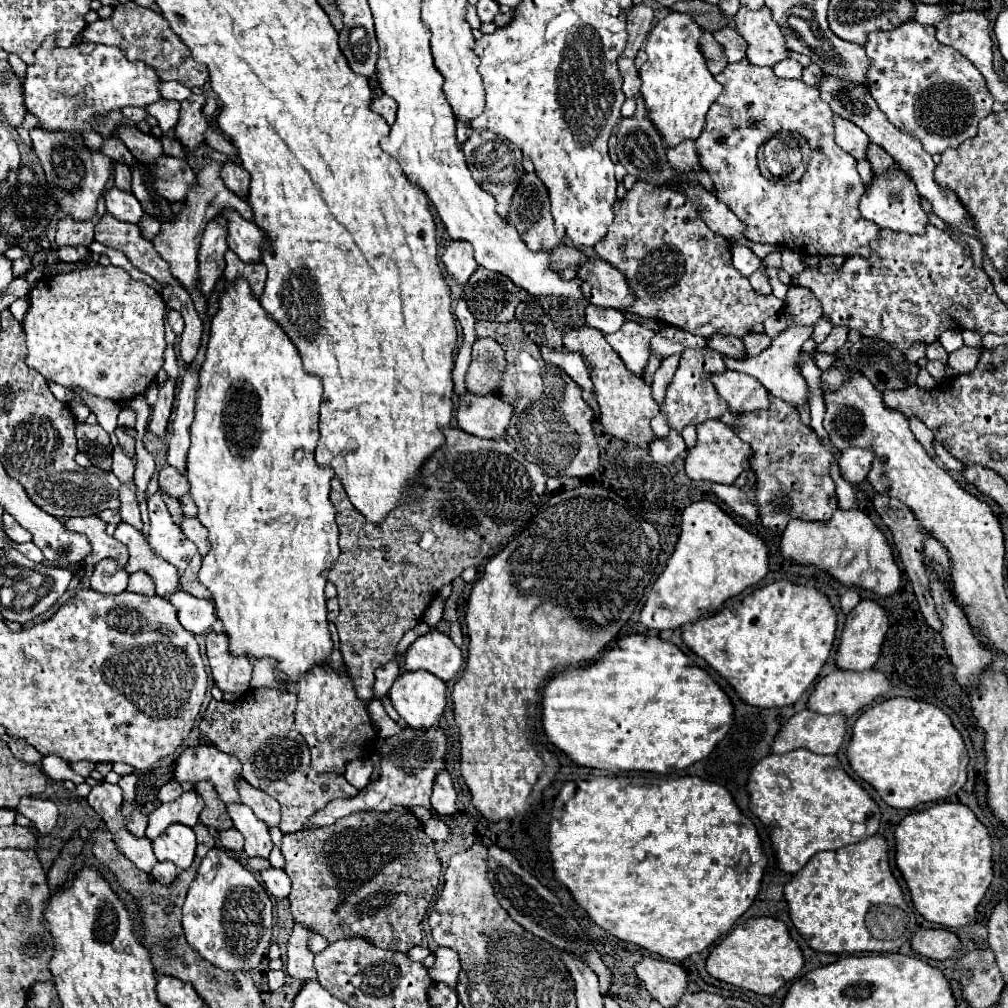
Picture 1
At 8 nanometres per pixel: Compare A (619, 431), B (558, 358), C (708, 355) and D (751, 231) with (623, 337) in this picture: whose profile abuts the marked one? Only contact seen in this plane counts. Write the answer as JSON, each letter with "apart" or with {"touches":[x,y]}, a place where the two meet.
{"A":{"touches":[620,357]},"B":"apart","C":"apart","D":"apart"}

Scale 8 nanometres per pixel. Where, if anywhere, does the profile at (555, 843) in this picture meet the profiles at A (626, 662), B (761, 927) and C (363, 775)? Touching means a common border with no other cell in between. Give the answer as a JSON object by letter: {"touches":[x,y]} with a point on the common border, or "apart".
{"A":{"touches":[664,775]},"B":{"touches":[725,935]},"C":"apart"}

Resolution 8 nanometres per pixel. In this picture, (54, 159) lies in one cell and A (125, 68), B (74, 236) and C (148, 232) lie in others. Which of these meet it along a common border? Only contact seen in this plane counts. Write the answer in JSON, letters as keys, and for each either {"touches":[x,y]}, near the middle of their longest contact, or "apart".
{"A":{"touches":[59,130]},"B":{"touches":[78,219]},"C":"apart"}

